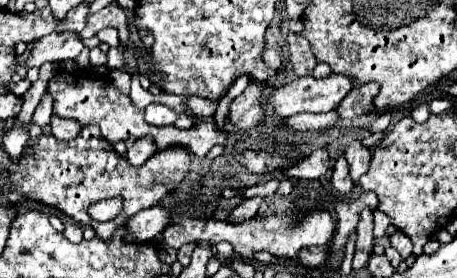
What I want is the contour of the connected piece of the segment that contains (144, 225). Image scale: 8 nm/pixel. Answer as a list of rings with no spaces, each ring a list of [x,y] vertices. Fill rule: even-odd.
[[[153,206],[153,208],[141,210],[135,216],[131,216],[125,224],[127,240],[149,242],[159,232],[163,232],[167,226],[169,226],[169,210],[165,210],[163,206]]]

